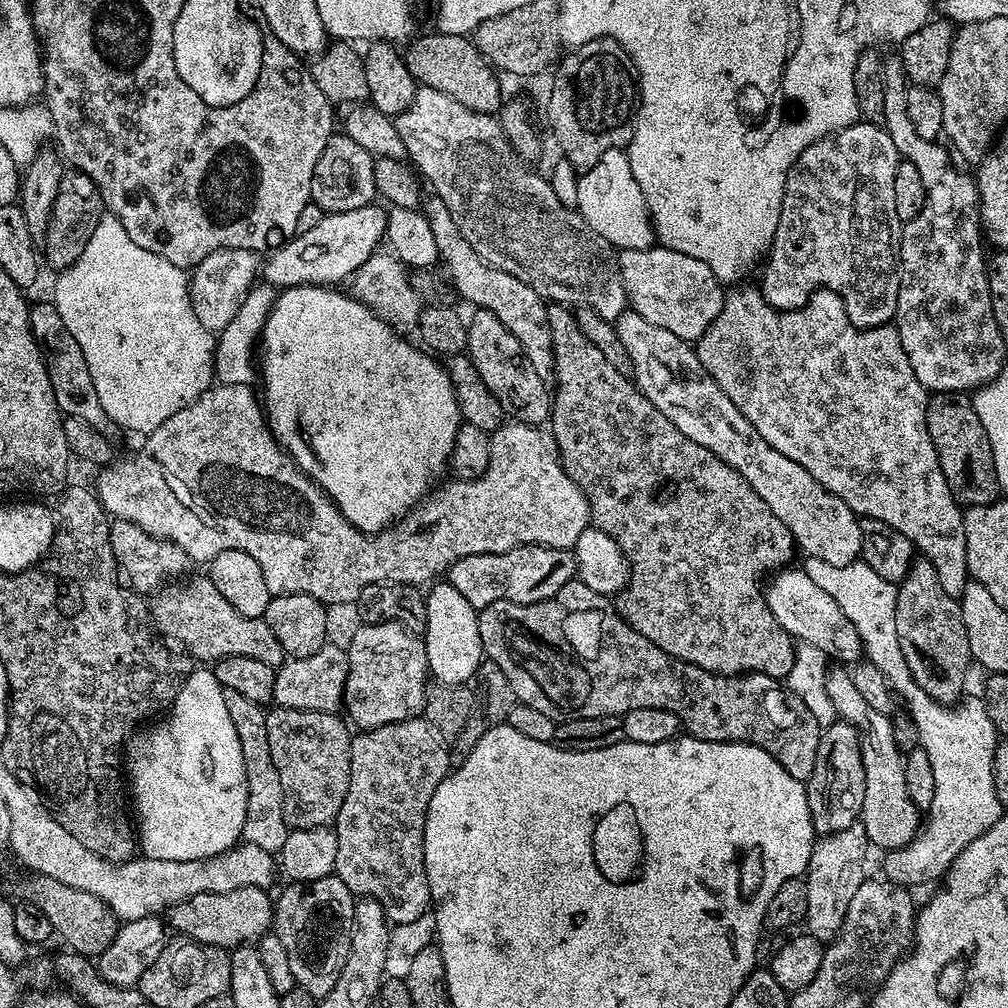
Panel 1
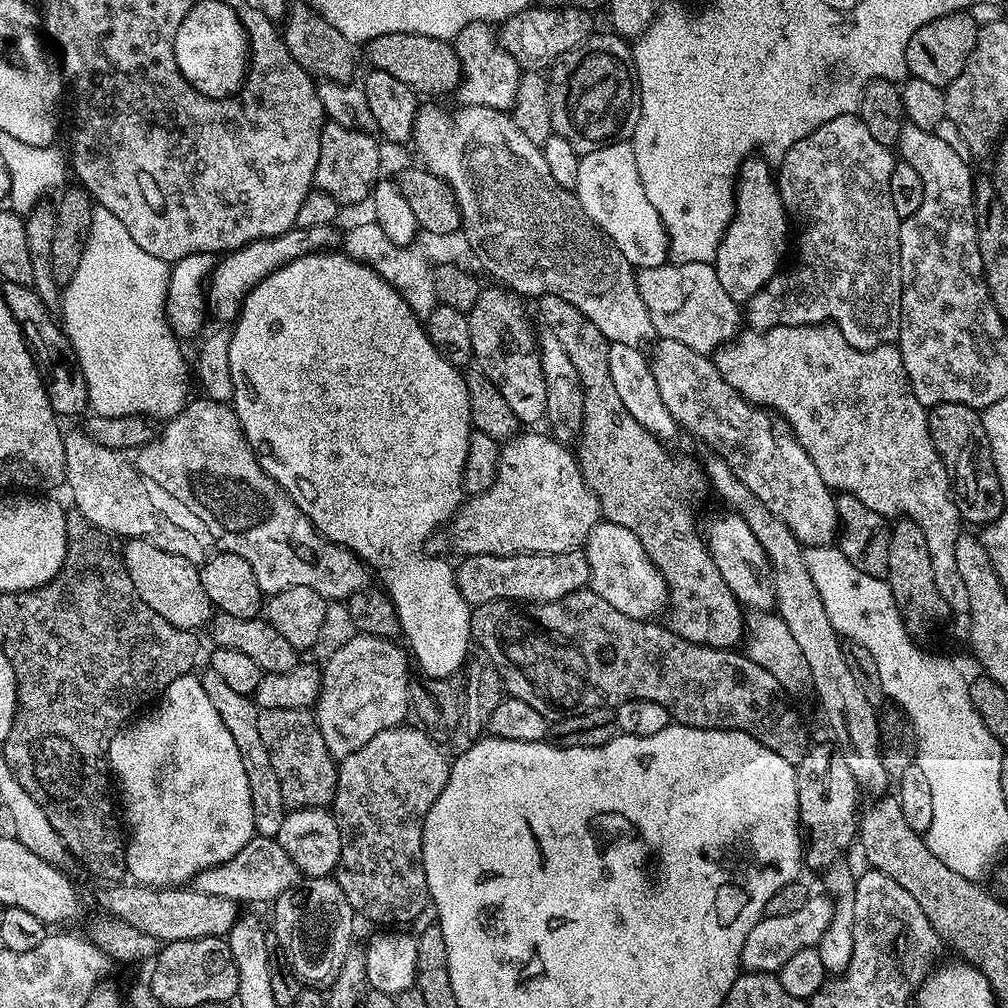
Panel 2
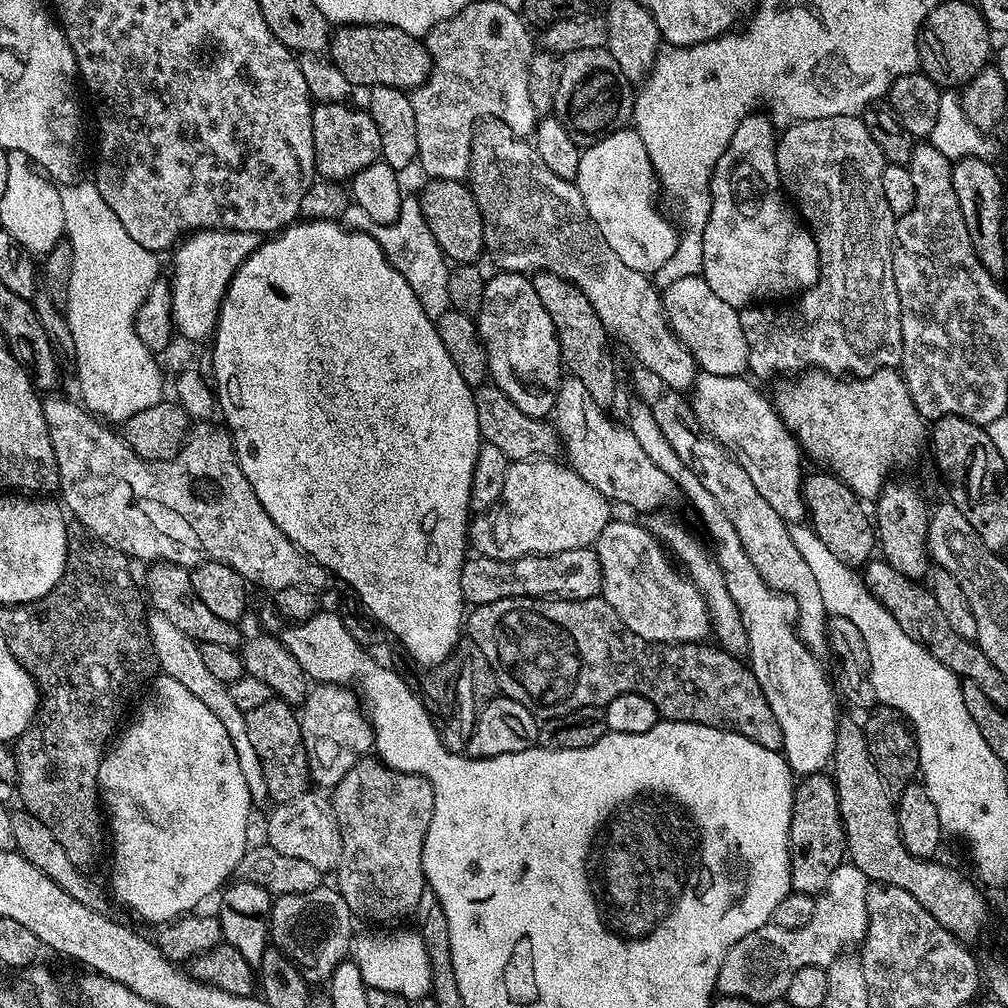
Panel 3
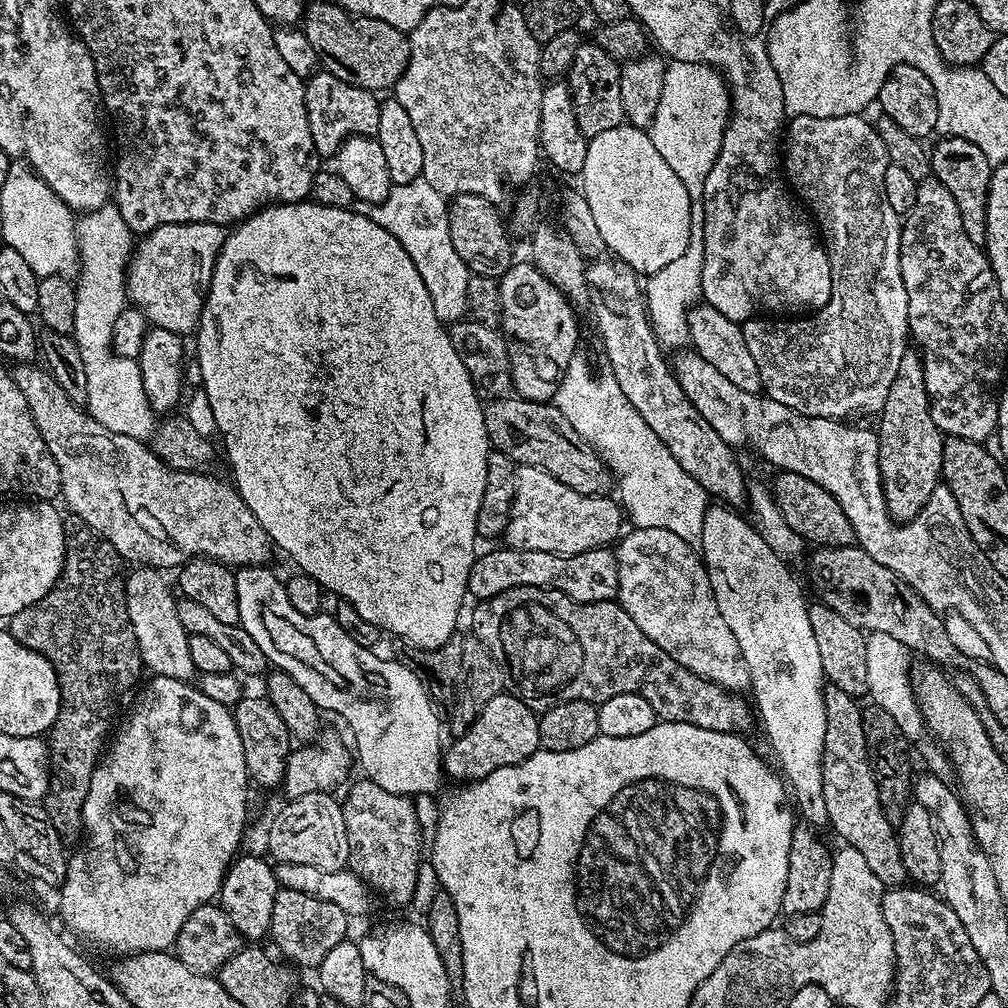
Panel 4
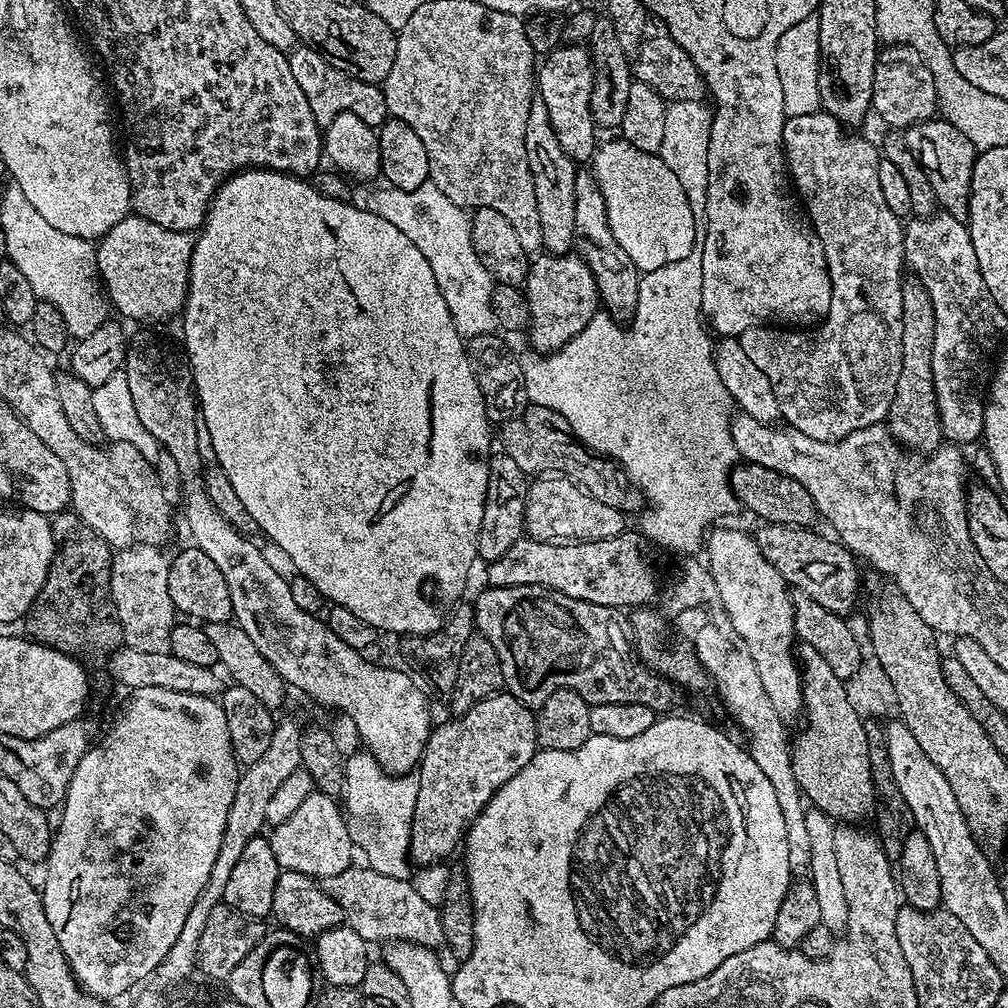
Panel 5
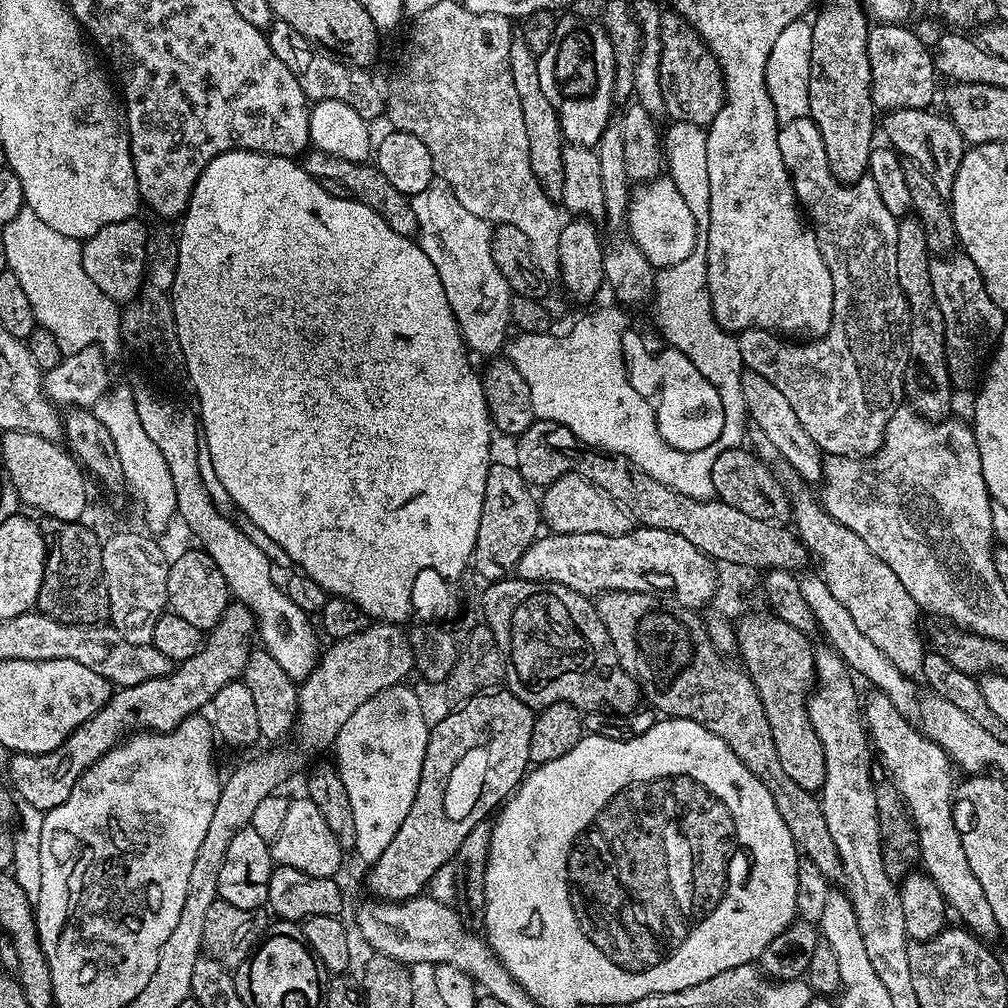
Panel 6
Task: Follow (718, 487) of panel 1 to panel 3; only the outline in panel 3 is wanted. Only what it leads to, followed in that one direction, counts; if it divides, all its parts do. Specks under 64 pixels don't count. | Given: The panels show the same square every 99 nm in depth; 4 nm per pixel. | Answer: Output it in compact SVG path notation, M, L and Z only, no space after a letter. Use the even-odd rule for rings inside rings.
M537 272L531 277L534 290L538 290L538 298L542 298L542 306L546 306L546 314L554 322L554 330L558 334L560 343L560 358L565 365L568 364L571 375L577 376L590 390L592 397L601 406L607 405L607 400L616 392L616 364L612 361L612 348L608 345L610 333L604 329L594 306L568 280L563 280L553 272Z

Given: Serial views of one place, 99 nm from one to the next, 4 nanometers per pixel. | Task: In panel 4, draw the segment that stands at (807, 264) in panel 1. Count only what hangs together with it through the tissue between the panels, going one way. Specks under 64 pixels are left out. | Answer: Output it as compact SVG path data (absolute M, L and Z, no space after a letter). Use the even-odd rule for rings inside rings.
M860 114L839 116L838 118L793 116L787 121L786 135L782 140L782 171L791 191L802 201L803 207L810 213L815 227L821 232L822 243L828 254L832 271L832 293L826 306L817 308L815 312L805 315L803 318L753 318L743 321L742 324L746 338L746 350L750 350L750 358L754 358L754 366L758 366L763 395L770 397L774 402L782 402L782 406L790 406L790 410L803 416L826 418L837 422L847 421L852 418L848 416L856 416L859 412L879 414L884 409L884 403L890 394L890 382L894 382L894 374L898 374L898 366L906 351L904 339L907 341L910 336L906 286L902 286L902 274L900 273L902 218L898 214L894 214L894 209L886 202L886 190L882 186L882 178L886 178L886 166L888 165L886 146L882 146L882 138L878 138L875 127L869 121L867 124L863 120L864 118Z

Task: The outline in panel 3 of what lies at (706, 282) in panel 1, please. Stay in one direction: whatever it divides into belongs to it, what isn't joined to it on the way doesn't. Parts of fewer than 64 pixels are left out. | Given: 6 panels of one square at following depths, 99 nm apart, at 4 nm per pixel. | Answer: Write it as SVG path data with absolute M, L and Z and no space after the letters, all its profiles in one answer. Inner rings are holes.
M703 275L678 278L678 282L667 285L663 289L664 315L668 317L668 325L674 330L674 334L681 340L696 360L697 365L703 371L719 376L744 376L748 372L748 347L746 338L742 334L742 322L740 313L730 302L722 302L710 286L706 286Z

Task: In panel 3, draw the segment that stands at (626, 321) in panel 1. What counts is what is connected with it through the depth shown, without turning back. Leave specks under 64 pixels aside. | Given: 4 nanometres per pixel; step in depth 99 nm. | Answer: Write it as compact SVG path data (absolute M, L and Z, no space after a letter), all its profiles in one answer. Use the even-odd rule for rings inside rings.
M701 371L690 389L690 403L696 423L723 448L728 449L736 461L750 474L750 482L758 494L778 510L782 519L800 522L806 509L802 495L802 448L795 435L785 427L773 401L768 400L744 376L719 376Z

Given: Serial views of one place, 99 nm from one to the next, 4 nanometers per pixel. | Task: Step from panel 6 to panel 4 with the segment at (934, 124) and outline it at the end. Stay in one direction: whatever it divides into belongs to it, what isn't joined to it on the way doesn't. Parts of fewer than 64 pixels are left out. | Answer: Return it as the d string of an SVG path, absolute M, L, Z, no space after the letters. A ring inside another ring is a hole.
M946 136L937 139L936 145L930 148L930 172L946 190L950 190L950 195L954 197L954 202L958 202L958 210L962 214L962 230L970 242L983 245L986 234L986 210L984 200L988 196L988 183L992 177L992 165L974 146L974 142L966 142L966 138L954 138Z

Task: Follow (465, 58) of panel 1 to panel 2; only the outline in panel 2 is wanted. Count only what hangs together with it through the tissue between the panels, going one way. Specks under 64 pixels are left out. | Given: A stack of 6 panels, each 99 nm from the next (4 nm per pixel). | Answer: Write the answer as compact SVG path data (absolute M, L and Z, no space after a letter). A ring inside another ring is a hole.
M382 34L367 41L367 48L369 69L386 70L386 74L398 78L398 82L406 82L421 97L440 96L443 92L452 94L460 87L460 59L447 40L418 34Z

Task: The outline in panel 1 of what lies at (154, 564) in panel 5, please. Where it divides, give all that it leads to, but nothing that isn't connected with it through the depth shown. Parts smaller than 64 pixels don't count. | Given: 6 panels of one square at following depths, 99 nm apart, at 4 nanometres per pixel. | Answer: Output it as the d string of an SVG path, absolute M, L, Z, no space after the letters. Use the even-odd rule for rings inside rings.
M224 690L226 710L230 710L230 722L234 722L234 730L238 730L238 742L242 742L242 758L246 766L246 782L248 783L248 801L246 802L246 822L243 839L254 846L262 846L262 850L273 854L279 853L282 842L286 842L289 826L284 818L284 795L282 782L278 778L278 770L274 766L274 758L270 754L270 742L266 742L266 712L261 705L250 702L243 694L235 690Z

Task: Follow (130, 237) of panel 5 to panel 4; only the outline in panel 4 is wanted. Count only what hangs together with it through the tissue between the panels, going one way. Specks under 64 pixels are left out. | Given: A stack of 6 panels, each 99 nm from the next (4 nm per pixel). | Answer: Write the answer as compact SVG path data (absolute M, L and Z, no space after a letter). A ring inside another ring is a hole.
M167 224L158 226L153 232L143 233L128 261L127 299L131 307L137 308L151 327L170 330L185 338L191 337L200 324L202 306L208 296L208 287L225 235L225 229L219 224Z

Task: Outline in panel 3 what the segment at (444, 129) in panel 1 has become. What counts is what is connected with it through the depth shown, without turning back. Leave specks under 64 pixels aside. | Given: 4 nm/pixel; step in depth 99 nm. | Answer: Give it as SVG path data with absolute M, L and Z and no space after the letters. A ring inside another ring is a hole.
M485 119L475 129L472 137L472 167L470 187L484 219L484 250L487 259L492 259L501 272L523 272L535 274L553 272L568 280L594 306L602 326L613 337L616 336L636 355L639 367L650 370L666 382L666 386L681 390L691 389L698 375L698 365L692 351L681 342L668 325L664 315L664 302L657 285L647 275L632 270L614 254L602 232L591 218L583 202L582 194L575 183L558 178L538 158L535 147L527 139L517 136L510 126L501 120Z

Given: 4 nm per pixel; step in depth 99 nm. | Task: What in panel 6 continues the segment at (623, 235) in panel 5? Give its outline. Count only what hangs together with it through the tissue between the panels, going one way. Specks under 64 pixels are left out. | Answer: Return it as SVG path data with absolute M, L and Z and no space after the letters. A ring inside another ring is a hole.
M658 176L643 185L643 192L631 195L628 205L627 232L656 269L669 268L695 253L696 240L700 238L694 214L683 201L682 194L668 176Z

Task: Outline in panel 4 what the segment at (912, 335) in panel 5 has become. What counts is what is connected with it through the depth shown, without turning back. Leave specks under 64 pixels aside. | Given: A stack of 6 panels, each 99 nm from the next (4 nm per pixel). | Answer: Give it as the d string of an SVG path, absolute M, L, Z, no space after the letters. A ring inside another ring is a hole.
M916 350L905 351L898 366L898 374L894 374L894 382L890 382L890 394L884 409L878 414L880 481L888 514L897 522L914 519L924 509L934 490L942 484L940 471L946 437L938 430L938 426L934 426L934 418L930 414L931 405L920 353Z

